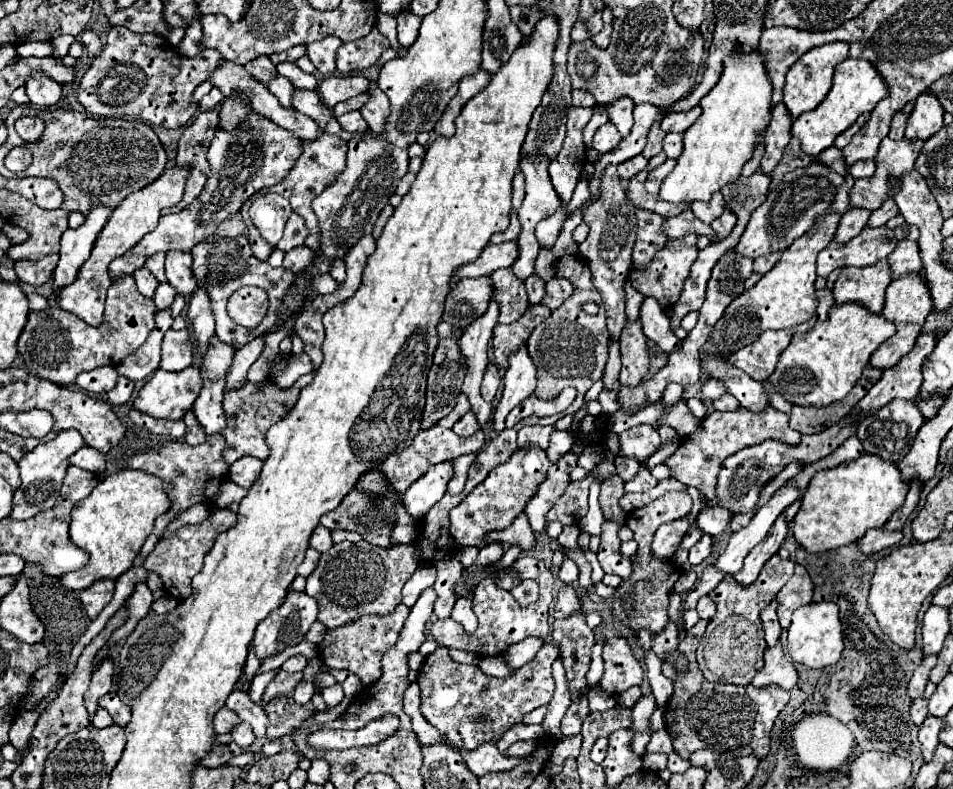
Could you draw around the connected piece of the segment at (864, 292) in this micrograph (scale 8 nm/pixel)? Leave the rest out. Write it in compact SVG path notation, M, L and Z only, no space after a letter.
M881 259L873 263L873 267L845 267L841 275L837 277L833 285L833 297L835 305L845 305L845 303L859 303L863 305L869 313L881 313L883 309L883 299L885 299L885 289L891 283L891 273L889 273L889 263L887 259Z

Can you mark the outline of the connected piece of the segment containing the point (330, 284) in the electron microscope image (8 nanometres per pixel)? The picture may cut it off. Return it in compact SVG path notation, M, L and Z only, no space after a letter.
M317 275L317 277L313 277L313 291L315 293L321 293L321 295L333 293L333 291L337 291L337 287L341 287L341 283L337 283L331 275Z

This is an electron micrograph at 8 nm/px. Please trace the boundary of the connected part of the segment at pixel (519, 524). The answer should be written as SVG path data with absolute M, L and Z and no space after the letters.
M525 511L509 525L505 531L497 531L497 535L485 535L489 541L501 541L507 545L517 545L521 551L527 551L535 545L535 533L529 527L529 519L525 519Z

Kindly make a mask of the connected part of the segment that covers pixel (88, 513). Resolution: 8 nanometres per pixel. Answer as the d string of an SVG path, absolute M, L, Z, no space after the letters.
M117 471L103 479L89 497L79 501L71 511L71 541L89 553L89 563L79 571L61 575L59 583L71 591L87 589L97 579L117 579L137 557L143 541L153 529L155 517L169 509L163 479L143 471Z

